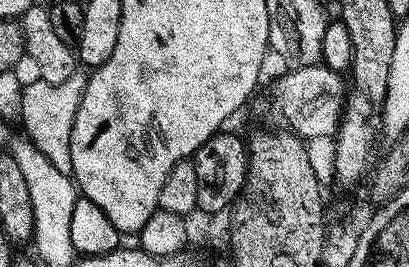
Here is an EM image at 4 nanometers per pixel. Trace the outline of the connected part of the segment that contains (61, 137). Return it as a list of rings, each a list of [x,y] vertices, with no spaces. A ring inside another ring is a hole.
[[[79,70],[67,82],[59,84],[33,78],[33,81],[30,84],[28,81],[22,90],[22,112],[19,117],[19,124],[25,127],[24,139],[33,144],[35,150],[39,150],[39,154],[43,154],[43,158],[47,158],[47,162],[51,162],[51,166],[55,166],[55,170],[59,170],[59,174],[68,177],[72,177],[73,174],[73,167],[71,166],[71,130],[75,126],[75,114],[81,105],[81,99],[88,81],[89,76],[84,71]]]

